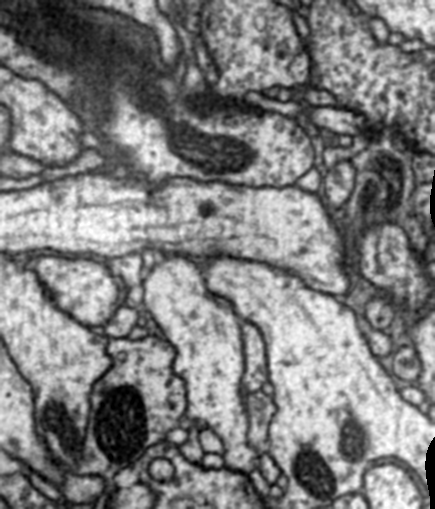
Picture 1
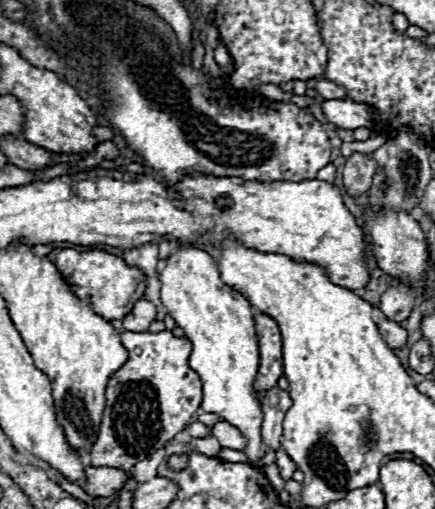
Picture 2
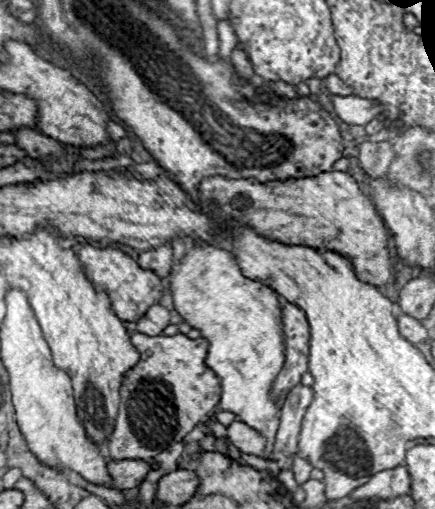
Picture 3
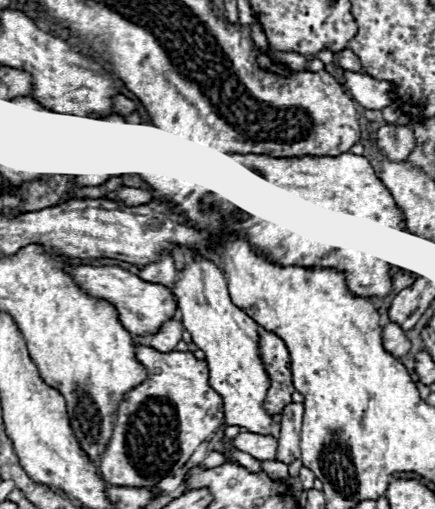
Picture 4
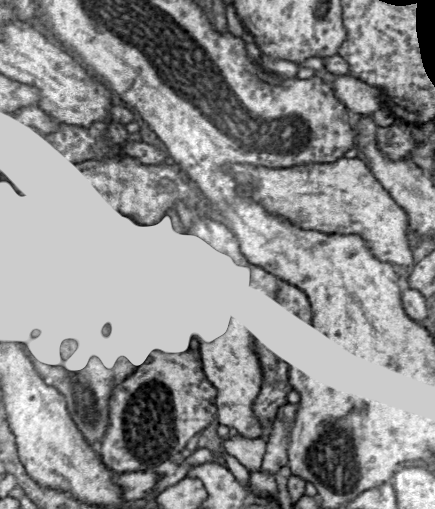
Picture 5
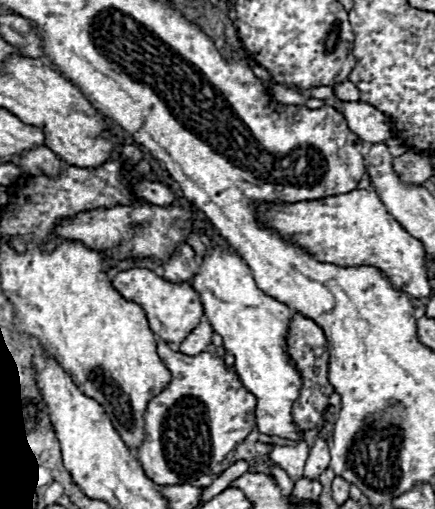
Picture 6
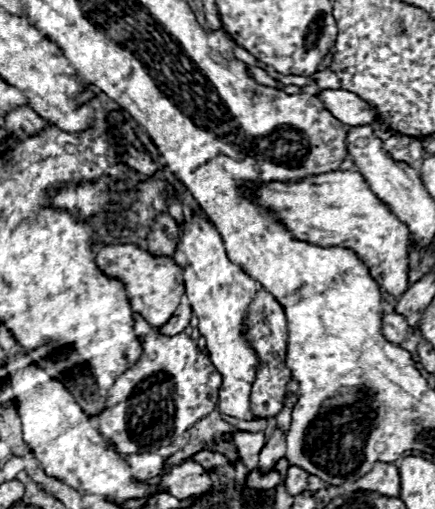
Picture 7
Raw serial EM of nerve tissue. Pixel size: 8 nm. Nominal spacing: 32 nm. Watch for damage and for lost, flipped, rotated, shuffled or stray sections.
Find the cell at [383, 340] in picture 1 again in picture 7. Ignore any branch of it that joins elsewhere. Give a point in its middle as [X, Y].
[394, 327]

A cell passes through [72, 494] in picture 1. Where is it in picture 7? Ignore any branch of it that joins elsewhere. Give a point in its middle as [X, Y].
[146, 466]

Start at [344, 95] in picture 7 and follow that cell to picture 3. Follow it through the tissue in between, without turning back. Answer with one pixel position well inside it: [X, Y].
[355, 111]

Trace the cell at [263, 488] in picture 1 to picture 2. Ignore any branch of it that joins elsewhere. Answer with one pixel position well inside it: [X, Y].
[271, 472]

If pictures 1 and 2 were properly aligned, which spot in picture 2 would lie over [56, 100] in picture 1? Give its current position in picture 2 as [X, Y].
[73, 93]

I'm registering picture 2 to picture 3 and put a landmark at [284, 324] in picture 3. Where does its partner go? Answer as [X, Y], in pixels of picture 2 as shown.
[255, 331]

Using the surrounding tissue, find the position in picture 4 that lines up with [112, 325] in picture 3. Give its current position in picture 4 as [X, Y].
[118, 339]

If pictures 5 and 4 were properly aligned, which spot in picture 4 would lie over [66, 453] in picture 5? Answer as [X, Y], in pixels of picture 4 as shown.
[66, 457]

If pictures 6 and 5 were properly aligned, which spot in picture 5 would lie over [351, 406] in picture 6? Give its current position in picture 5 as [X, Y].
[310, 405]

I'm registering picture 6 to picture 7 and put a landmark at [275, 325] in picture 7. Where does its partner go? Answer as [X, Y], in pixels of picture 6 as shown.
[314, 343]

